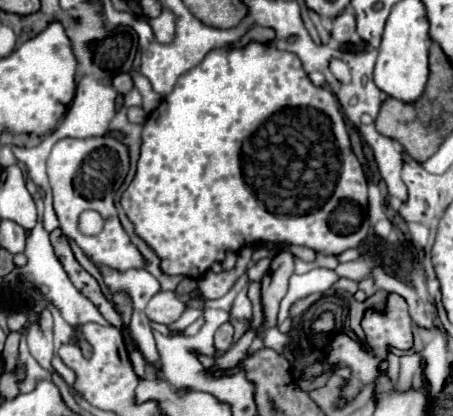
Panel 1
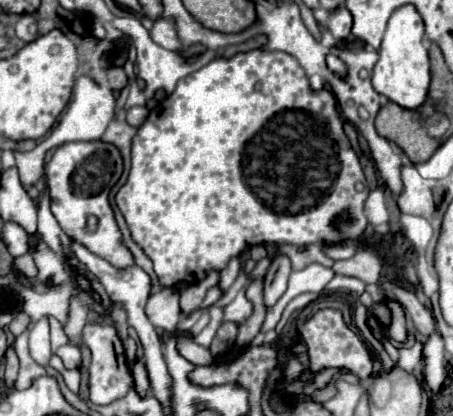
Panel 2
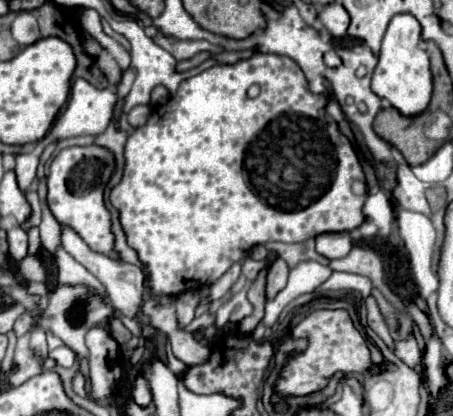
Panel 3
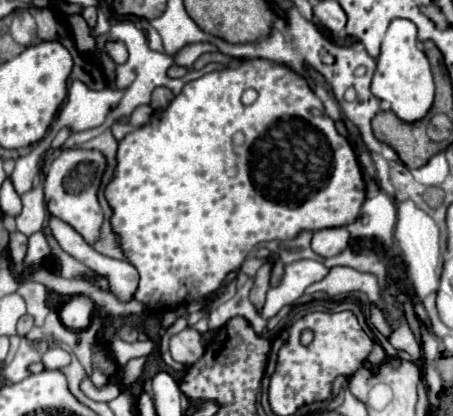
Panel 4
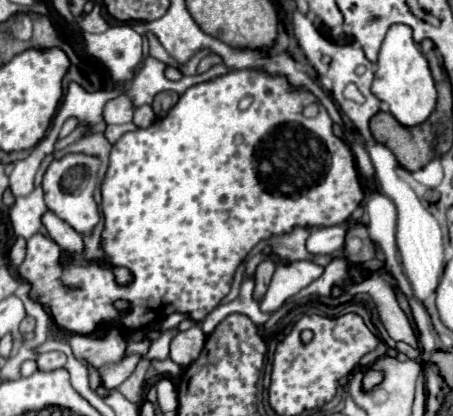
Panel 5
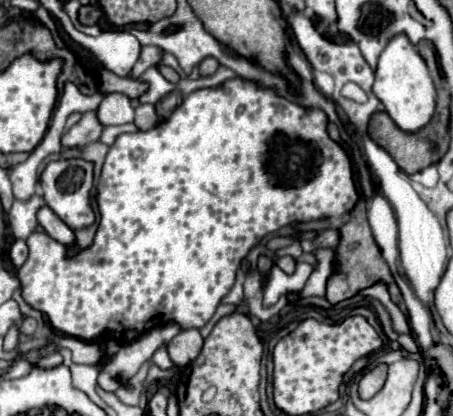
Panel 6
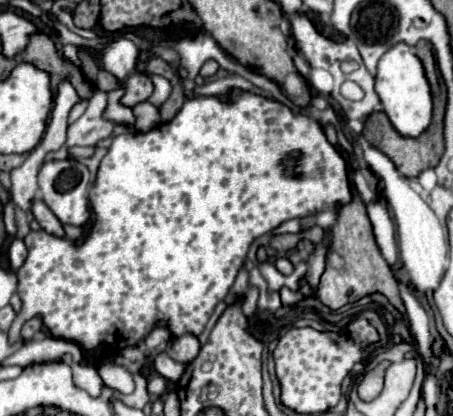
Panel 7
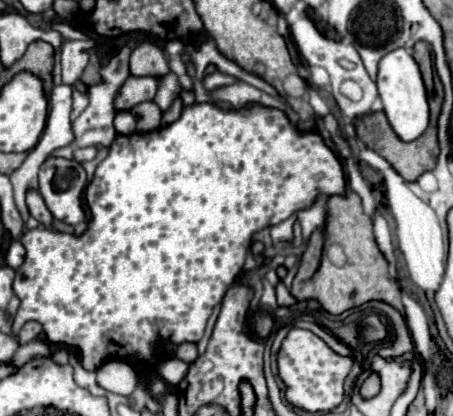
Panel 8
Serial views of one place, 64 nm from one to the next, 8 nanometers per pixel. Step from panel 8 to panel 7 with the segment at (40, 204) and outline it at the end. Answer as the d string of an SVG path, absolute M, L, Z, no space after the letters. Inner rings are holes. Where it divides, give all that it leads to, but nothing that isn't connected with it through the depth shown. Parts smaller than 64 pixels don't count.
M34 200L34 202L32 202L32 214L34 214L34 218L38 220L38 224L40 224L48 234L60 236L60 238L66 236L62 222L54 216L54 212L52 212L42 200Z

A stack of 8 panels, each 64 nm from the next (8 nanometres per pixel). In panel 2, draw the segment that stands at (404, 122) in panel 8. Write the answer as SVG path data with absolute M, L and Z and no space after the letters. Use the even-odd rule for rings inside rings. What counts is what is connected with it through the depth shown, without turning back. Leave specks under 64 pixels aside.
M404 4L394 10L394 14L388 20L378 54L380 58L372 74L372 84L376 92L384 94L388 100L400 104L402 108L412 110L418 108L428 94L430 66L428 66L428 48L424 44L424 22L414 4Z

